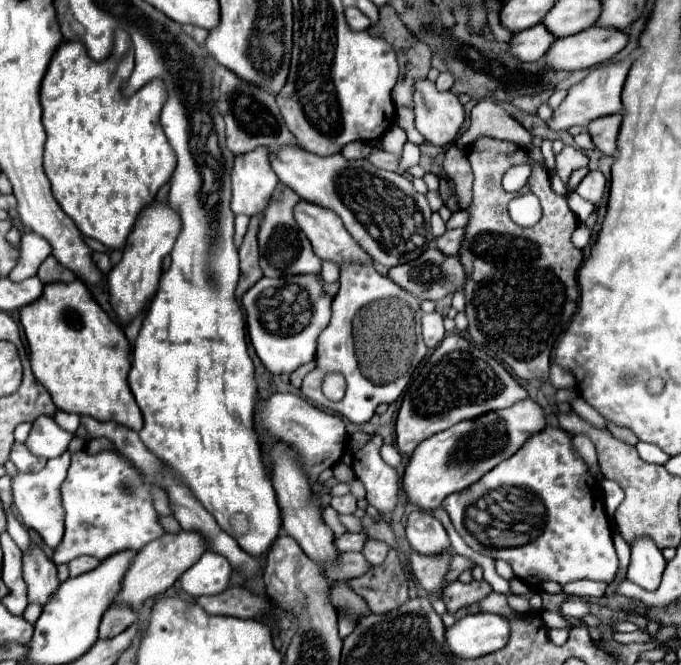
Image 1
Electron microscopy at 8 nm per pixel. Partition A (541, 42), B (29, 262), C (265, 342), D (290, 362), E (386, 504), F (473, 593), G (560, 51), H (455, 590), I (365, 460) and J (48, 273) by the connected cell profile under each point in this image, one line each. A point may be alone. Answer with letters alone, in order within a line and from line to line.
A
B
C D
E I
F H
G
J

